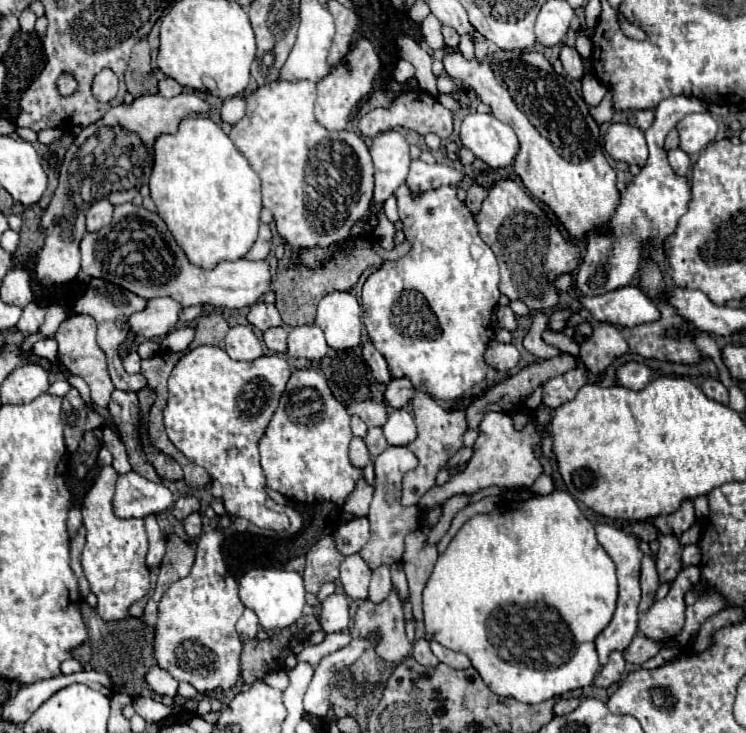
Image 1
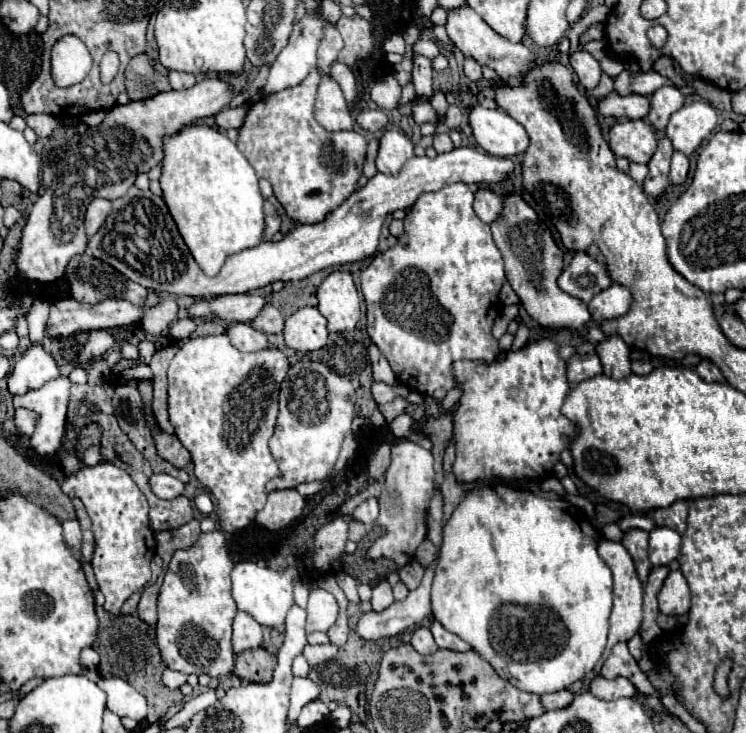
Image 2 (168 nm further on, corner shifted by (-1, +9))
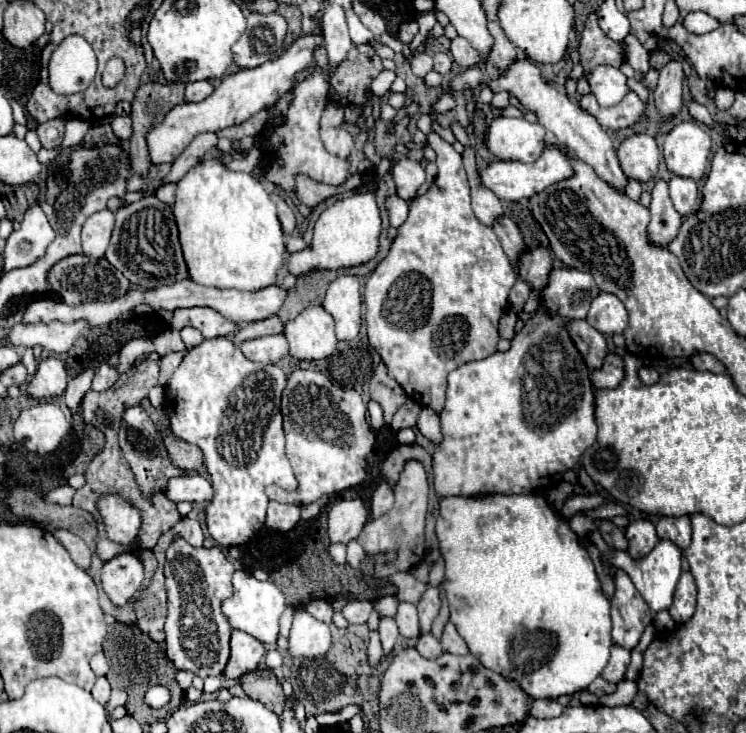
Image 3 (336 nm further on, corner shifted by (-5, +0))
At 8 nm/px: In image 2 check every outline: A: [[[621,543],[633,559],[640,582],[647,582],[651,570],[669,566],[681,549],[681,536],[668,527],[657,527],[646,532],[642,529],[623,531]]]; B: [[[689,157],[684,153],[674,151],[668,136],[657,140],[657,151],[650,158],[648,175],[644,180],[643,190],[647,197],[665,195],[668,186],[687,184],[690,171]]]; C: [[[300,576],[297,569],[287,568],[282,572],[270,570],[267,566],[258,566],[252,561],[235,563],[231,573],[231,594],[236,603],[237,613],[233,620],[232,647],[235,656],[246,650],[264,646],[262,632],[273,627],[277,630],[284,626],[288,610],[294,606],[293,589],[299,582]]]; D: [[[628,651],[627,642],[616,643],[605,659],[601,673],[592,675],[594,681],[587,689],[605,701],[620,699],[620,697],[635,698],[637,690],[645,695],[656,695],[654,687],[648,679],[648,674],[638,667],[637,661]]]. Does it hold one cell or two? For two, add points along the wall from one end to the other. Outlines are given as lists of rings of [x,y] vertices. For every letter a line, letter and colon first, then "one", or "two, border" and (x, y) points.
A: two, border (649, 532), (647, 556), (650, 570)
B: two, border (674, 151), (670, 157), (668, 170), (668, 177), (671, 183)
C: two, border (237, 611), (246, 612), (264, 630)
D: two, border (601, 673), (605, 678), (624, 676), (637, 689)

